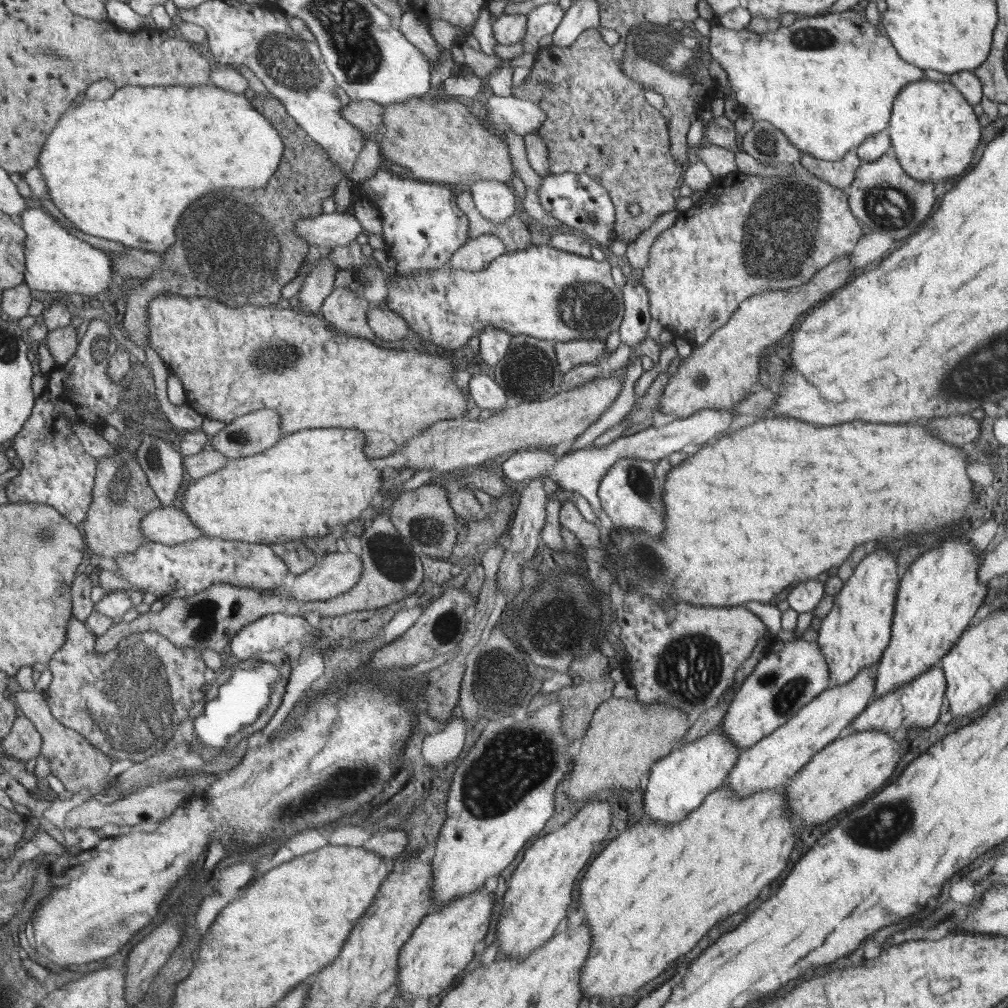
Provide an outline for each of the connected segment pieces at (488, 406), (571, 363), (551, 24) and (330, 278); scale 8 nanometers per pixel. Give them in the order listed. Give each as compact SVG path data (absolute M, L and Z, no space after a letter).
M472 375L469 380L469 393L479 410L498 412L510 404L508 393L494 379L487 375Z
M600 339L555 341L555 351L562 374L584 363L598 364L604 349L605 341Z
M558 3L542 4L527 15L527 32L523 39L523 49L527 53L539 50L539 42L544 36L556 31L565 12Z
M332 250L323 251L325 258L320 265L312 267L312 271L302 283L301 291L297 296L301 306L299 310L310 314L320 312L324 299L334 289L334 276L339 268L332 259L329 259L330 252Z

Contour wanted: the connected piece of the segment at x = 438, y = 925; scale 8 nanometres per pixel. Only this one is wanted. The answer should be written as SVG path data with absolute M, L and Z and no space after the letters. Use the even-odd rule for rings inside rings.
M484 889L459 896L422 919L413 936L401 948L397 987L402 998L413 1003L416 998L438 996L450 988L456 976L472 962L476 945L485 939L490 930L494 897L493 892L488 893Z

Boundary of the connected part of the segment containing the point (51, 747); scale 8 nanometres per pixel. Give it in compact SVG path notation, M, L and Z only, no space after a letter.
M22 689L15 692L13 698L17 700L18 708L22 709L22 714L33 722L41 734L43 743L40 753L48 758L51 764L51 773L63 782L65 790L76 794L83 788L86 789L86 794L92 793L95 798L105 794L104 789L110 787L108 784L116 781L116 777L108 776L113 758L94 745L83 733L65 727L52 714L50 704L42 693Z

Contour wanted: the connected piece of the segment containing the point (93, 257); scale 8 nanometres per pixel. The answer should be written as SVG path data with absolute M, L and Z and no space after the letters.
M28 208L17 221L28 234L25 242L25 283L32 290L78 293L91 297L107 294L112 286L113 262L106 252L70 234L42 209Z

